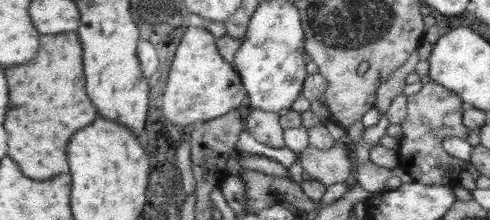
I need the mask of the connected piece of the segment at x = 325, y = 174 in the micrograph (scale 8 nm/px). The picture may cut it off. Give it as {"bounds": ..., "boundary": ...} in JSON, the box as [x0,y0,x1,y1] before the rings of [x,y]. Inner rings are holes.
{"bounds":[299,142,351,186],"boundary":[[[338,142],[329,150],[319,149],[308,145],[299,155],[303,170],[312,179],[331,186],[337,182],[345,182],[351,174],[351,162],[347,158],[347,152],[338,147]]]}

